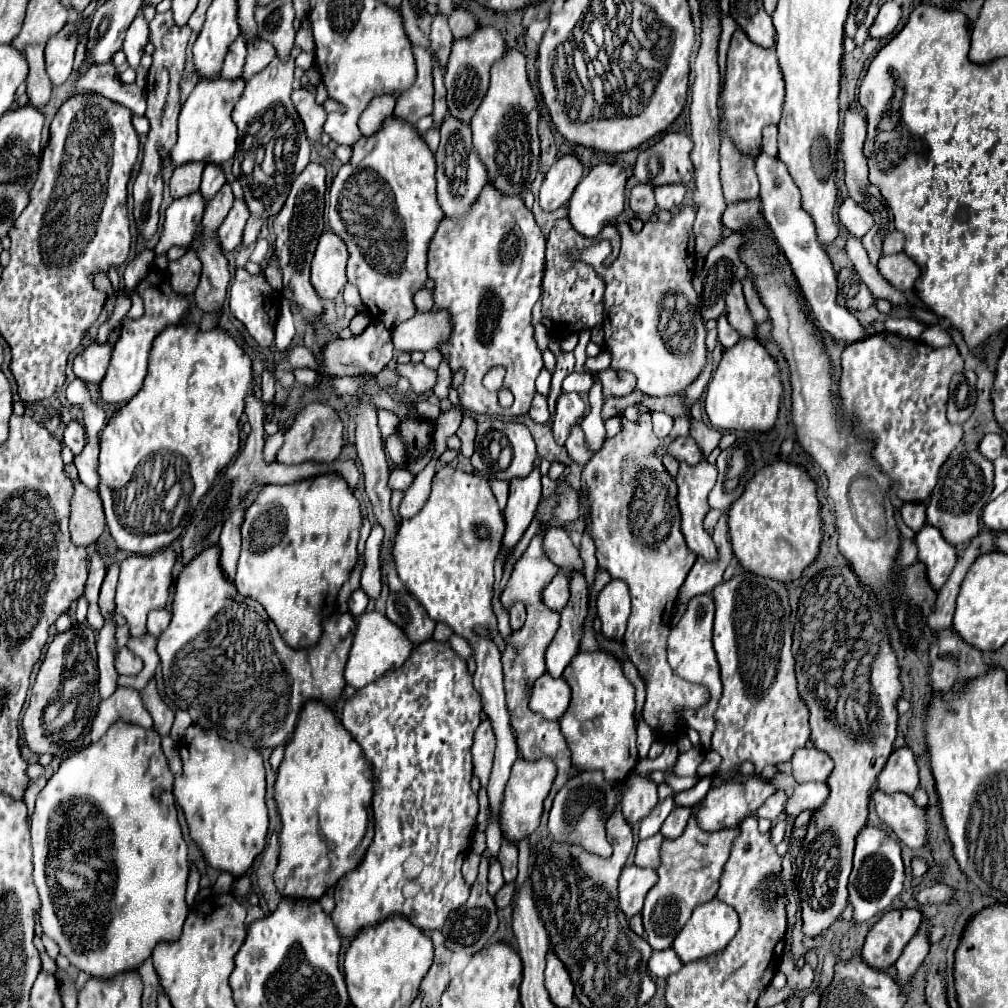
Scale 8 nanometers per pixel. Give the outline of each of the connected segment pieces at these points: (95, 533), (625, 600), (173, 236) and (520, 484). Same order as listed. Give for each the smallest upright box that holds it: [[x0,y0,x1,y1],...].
[[69,473,105,547],[597,579,629,641],[153,193,205,255],[503,467,541,561]]

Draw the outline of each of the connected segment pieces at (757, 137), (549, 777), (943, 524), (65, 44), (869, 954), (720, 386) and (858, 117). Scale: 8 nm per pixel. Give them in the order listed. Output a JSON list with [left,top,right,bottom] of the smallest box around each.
[[721,29,785,157],[499,757,555,843],[927,451,993,545],[45,23,77,85],[863,909,921,969],[705,339,781,431],[839,109,893,263]]

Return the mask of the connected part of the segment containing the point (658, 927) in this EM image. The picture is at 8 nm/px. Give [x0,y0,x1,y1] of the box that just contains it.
[643,817,739,949]

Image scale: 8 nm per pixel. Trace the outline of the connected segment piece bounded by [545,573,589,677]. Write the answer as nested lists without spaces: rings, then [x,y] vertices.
[[[575,573],[575,577],[569,579],[571,585],[571,597],[565,609],[561,611],[561,625],[547,647],[545,659],[547,659],[547,673],[553,677],[561,677],[563,669],[571,663],[571,659],[579,651],[583,621],[587,615],[587,599],[589,589],[583,573]]]

